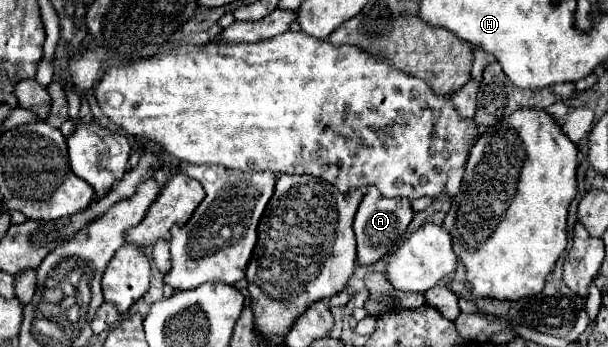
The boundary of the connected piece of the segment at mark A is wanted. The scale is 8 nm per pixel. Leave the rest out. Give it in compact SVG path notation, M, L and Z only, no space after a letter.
M367 187L367 193L359 205L359 211L355 215L355 223L353 223L353 231L357 235L357 261L359 265L367 267L371 263L377 263L379 259L383 259L391 245L395 245L399 241L399 235L403 235L403 231L407 229L407 225L413 219L413 211L407 199L387 199L383 197L377 187Z

